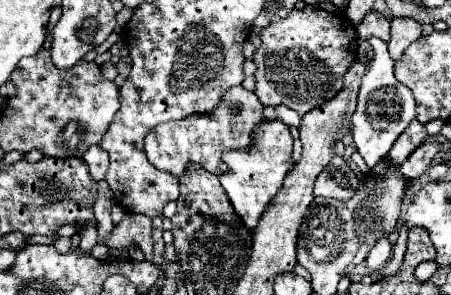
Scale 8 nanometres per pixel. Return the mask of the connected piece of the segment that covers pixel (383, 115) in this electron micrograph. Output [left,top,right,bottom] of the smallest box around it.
[351,37,417,169]

